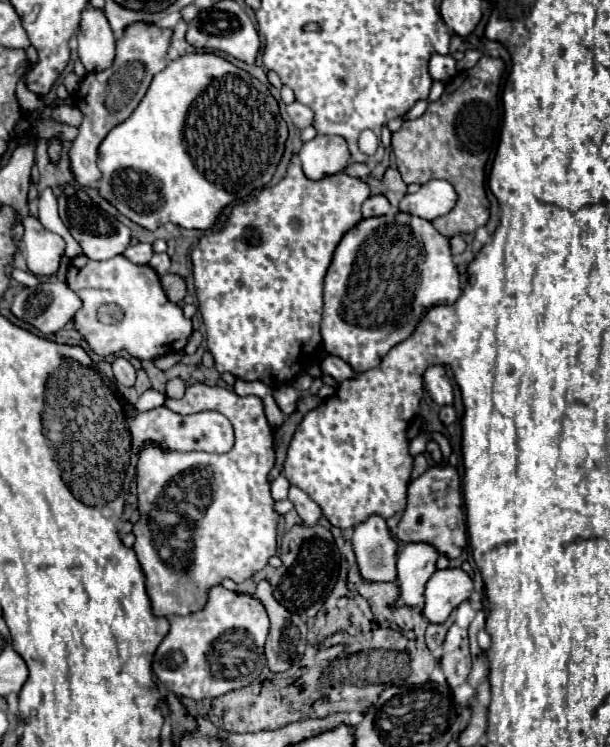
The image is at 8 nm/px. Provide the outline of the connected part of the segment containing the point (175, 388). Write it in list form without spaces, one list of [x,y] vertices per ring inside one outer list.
[[[173,377],[166,385],[165,394],[167,397],[179,399],[183,397],[185,389],[185,381],[181,377]]]

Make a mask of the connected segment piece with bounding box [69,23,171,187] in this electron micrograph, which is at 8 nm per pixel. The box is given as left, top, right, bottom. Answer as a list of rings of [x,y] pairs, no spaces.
[[[135,23],[125,29],[125,37],[117,41],[117,55],[113,67],[101,73],[89,73],[83,77],[77,91],[77,107],[83,113],[79,135],[69,149],[69,167],[75,181],[83,187],[97,187],[101,171],[97,167],[97,147],[103,137],[121,121],[125,121],[139,105],[155,73],[167,65],[167,47],[171,41],[169,29],[159,29],[147,23]]]

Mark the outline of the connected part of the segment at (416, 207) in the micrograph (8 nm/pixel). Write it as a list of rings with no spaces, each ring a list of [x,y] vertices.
[[[433,179],[425,183],[421,191],[405,195],[403,201],[399,203],[399,211],[431,221],[435,217],[441,217],[443,213],[449,213],[455,201],[457,197],[455,197],[455,189],[451,187],[451,183]]]

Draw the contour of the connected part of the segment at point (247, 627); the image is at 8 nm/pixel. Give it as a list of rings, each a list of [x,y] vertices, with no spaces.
[[[213,585],[203,609],[169,617],[171,629],[153,655],[155,677],[173,693],[189,699],[209,699],[247,687],[263,669],[263,645],[269,633],[269,617],[263,603],[251,595]]]

